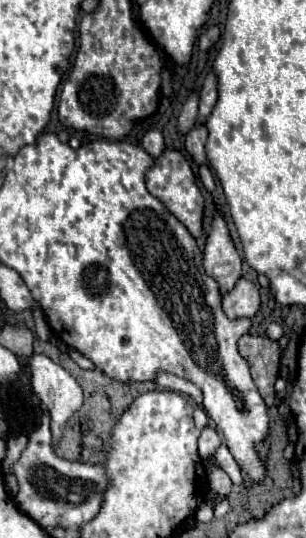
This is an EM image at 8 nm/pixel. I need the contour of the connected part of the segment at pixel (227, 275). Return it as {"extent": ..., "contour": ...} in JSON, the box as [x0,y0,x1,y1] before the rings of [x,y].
{"extent":[203,213,241,295],"contour":[[[215,213],[211,233],[203,251],[203,269],[219,283],[221,295],[227,295],[241,279],[241,257],[229,235],[225,219]]]}

